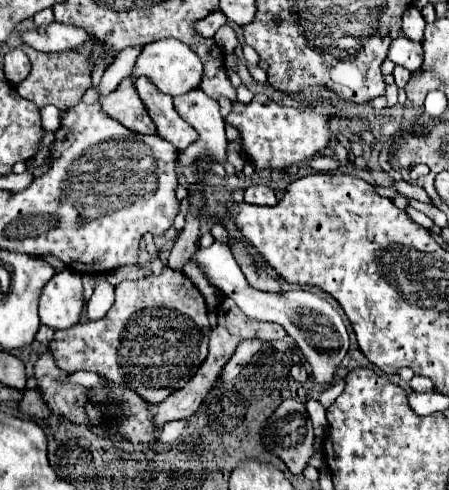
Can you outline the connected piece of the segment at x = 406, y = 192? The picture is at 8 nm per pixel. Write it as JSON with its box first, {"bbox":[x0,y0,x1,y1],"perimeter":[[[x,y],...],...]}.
{"bbox":[392,180,432,204],"perimeter":[[[394,180],[394,186],[392,186],[396,192],[400,192],[404,198],[410,198],[410,200],[418,200],[418,202],[426,202],[426,204],[432,204],[428,194],[424,192],[424,188],[416,186],[416,184],[408,184],[404,180]]]}

